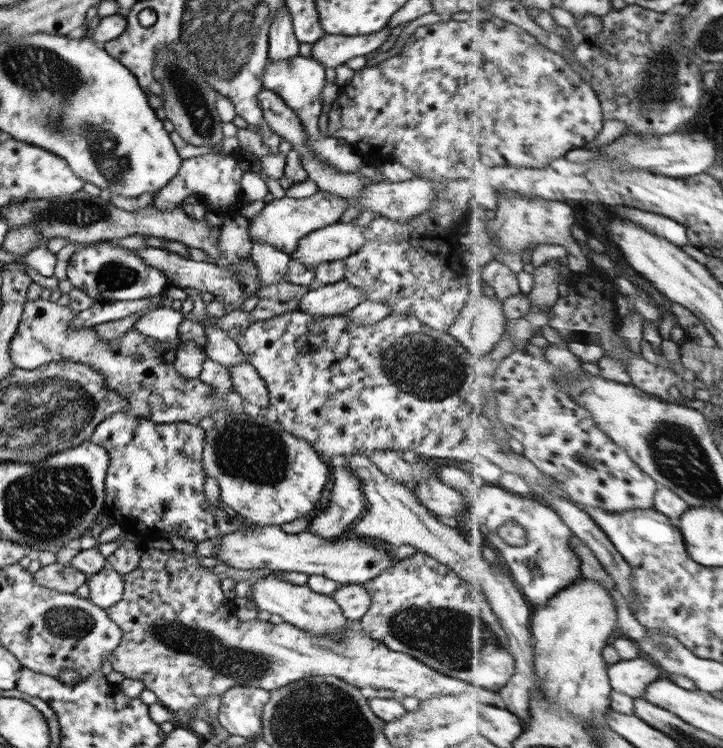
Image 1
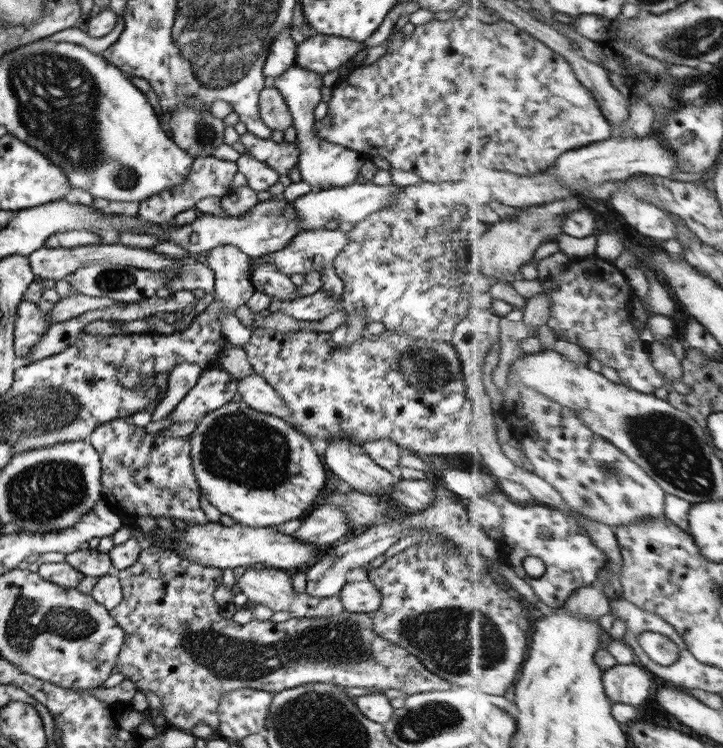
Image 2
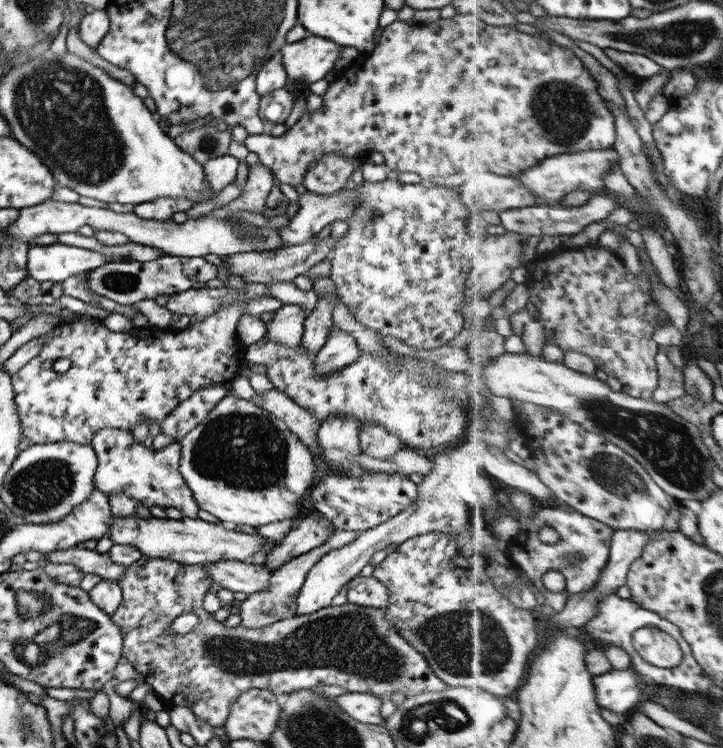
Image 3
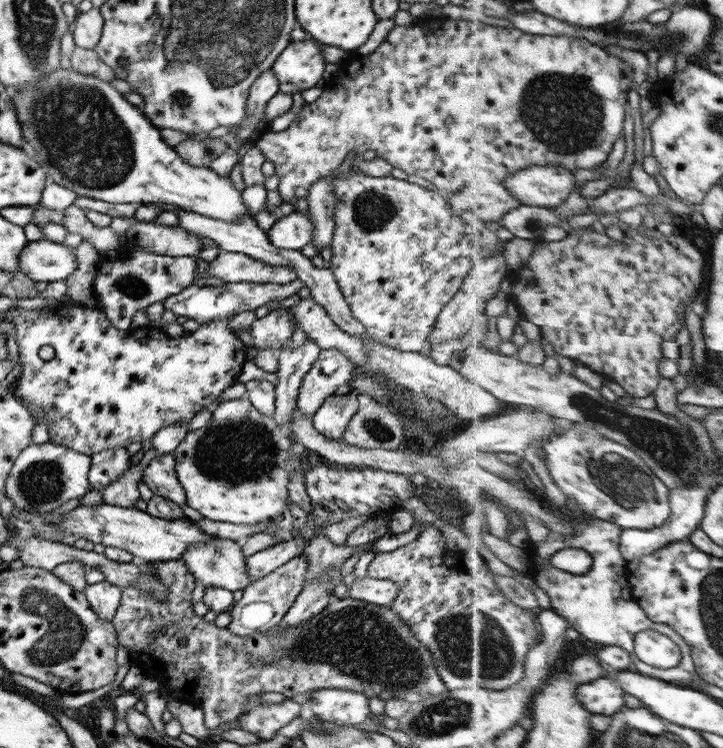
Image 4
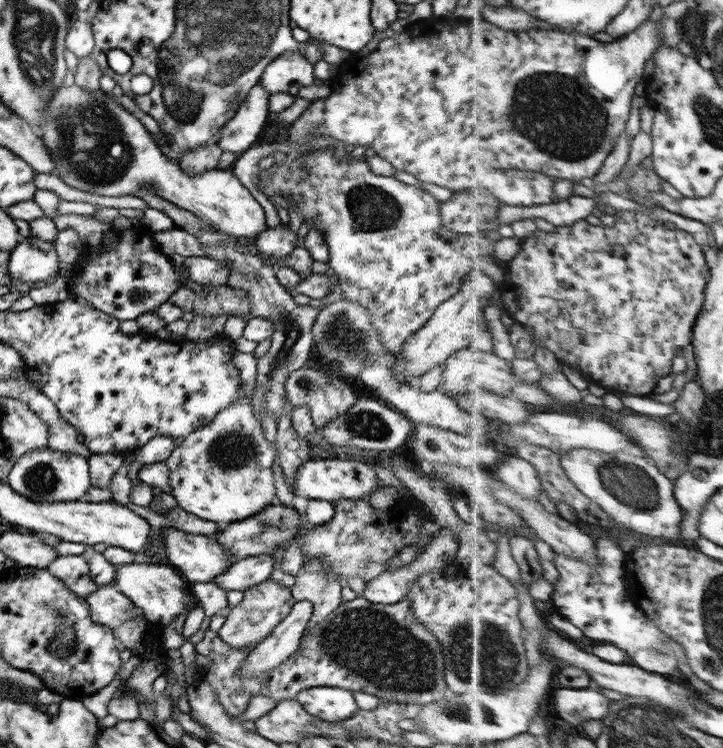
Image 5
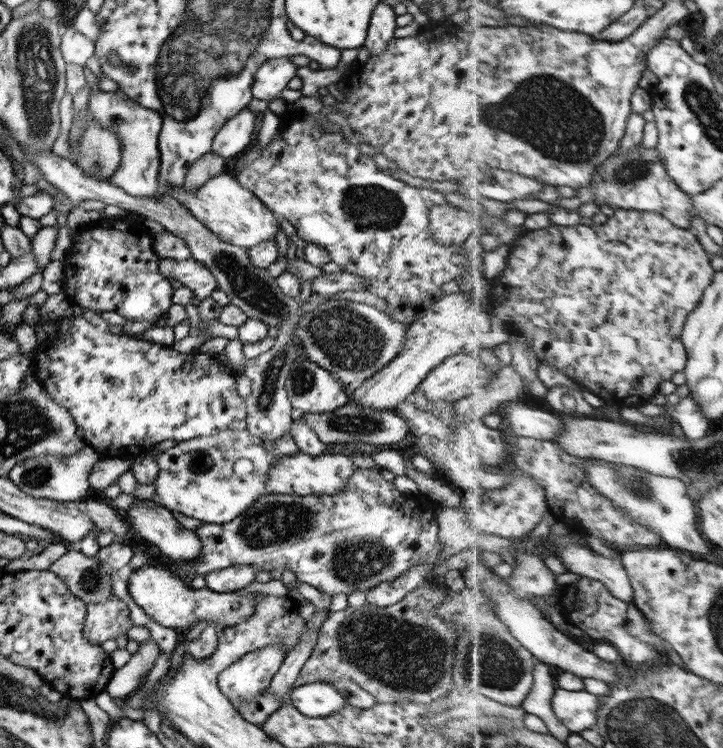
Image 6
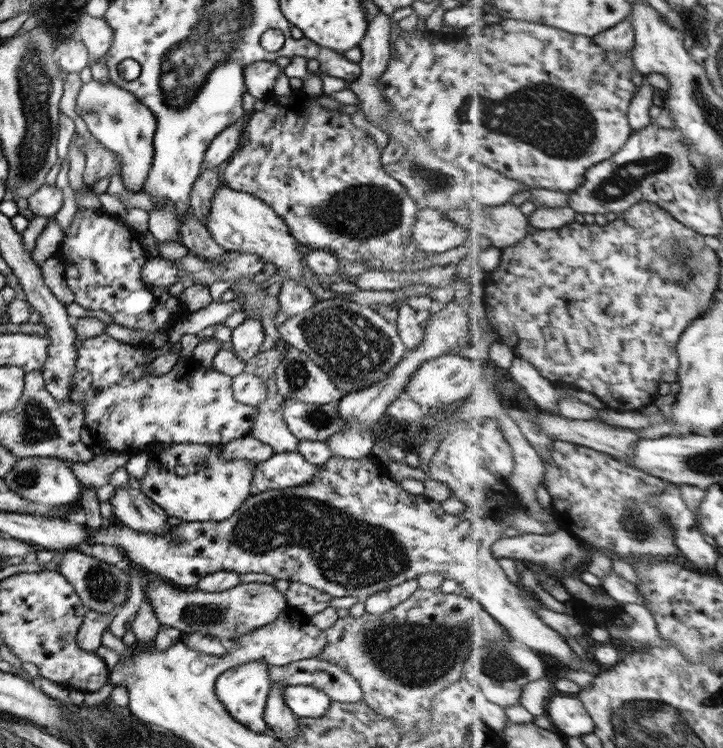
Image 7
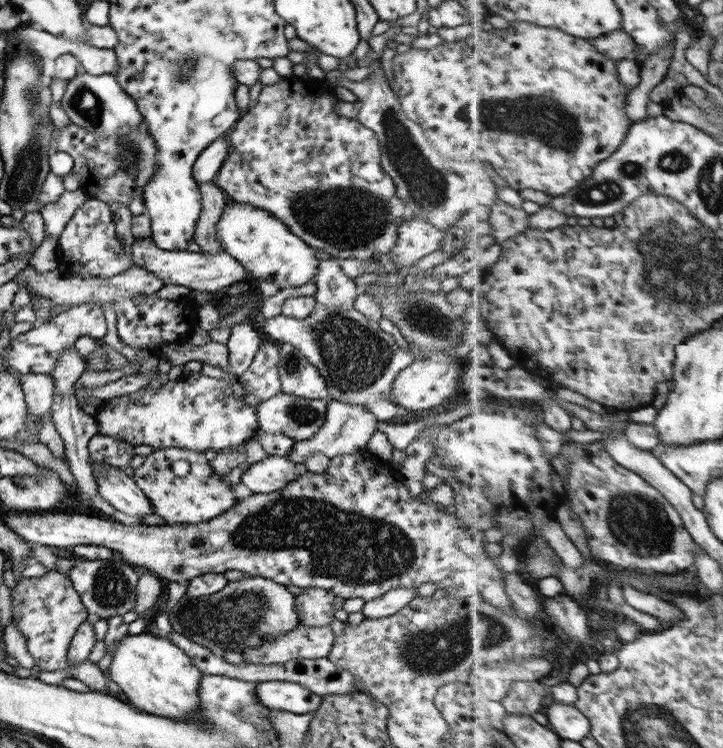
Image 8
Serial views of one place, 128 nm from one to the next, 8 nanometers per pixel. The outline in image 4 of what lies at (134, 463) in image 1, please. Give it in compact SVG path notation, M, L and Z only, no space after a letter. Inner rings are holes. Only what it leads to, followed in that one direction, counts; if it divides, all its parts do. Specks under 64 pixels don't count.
M107 447L90 457L88 484L96 491L103 490L134 464L131 461L133 456L127 453L125 447ZM173 453L153 457L141 470L139 485L146 487L150 494L162 496L178 506L185 506L185 491L175 476Z

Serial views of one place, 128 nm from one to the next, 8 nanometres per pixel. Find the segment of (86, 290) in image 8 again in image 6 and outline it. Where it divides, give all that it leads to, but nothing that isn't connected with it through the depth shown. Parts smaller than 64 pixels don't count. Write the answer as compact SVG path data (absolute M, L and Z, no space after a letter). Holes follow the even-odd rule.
M193 258L183 261L161 259L158 263L158 270L158 274L163 274L168 281L189 288L193 296L201 302L209 298L212 290L218 289L210 271Z

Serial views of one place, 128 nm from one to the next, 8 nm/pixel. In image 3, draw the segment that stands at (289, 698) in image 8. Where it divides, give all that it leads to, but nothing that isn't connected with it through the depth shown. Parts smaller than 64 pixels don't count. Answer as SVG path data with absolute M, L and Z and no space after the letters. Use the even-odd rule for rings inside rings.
M346 692L331 699L355 722L373 725L384 723L379 708L384 699L378 696L366 692Z

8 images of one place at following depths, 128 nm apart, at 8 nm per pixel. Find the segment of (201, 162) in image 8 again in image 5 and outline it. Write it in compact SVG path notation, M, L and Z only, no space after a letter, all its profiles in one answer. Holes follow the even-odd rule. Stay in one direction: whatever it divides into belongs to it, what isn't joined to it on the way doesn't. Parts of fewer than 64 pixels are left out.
M259 82L249 89L245 100L220 130L219 140L215 144L221 152L240 154L260 142L259 134L267 125L269 95Z

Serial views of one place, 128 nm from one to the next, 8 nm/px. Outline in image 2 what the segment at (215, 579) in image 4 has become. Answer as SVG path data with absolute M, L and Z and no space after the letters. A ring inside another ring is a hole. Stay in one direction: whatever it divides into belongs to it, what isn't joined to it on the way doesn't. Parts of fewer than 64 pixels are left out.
M247 567L243 574L235 579L234 584L239 587L239 592L246 596L248 604L263 604L263 606L267 606L273 612L290 612L293 618L321 618L323 616L339 614L339 612L344 610L338 595L317 598L307 595L305 591L293 591L290 573L281 569L264 568L256 570L255 568Z

